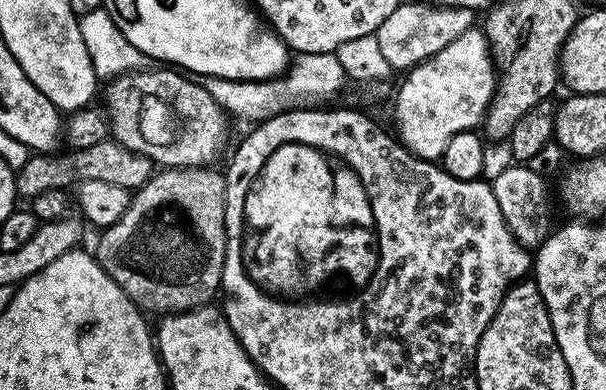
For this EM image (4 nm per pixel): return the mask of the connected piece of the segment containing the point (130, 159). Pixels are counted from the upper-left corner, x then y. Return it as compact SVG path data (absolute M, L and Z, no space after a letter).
M107 139L100 143L95 143L93 147L76 149L73 152L57 152L55 155L40 153L30 155L30 158L16 169L16 187L19 198L33 199L40 191L48 189L71 188L70 181L81 183L83 181L99 181L100 183L116 183L116 187L124 187L131 191L144 188L151 181L156 166L153 161L136 151L130 151L119 141Z

